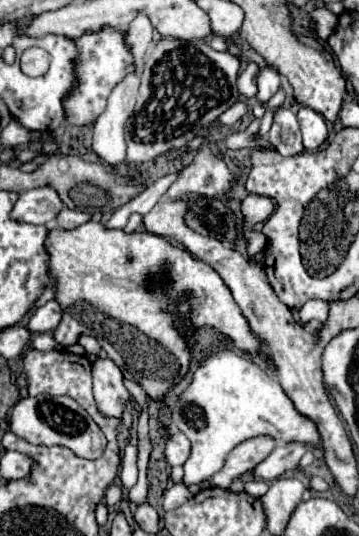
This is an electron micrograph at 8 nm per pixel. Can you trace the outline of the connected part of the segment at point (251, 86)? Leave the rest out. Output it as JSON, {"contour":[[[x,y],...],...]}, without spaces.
{"contour":[[[249,63],[245,71],[239,73],[239,79],[237,79],[237,85],[239,85],[239,91],[241,95],[245,95],[247,99],[255,97],[257,95],[257,73],[259,73],[259,67],[255,63]]]}

